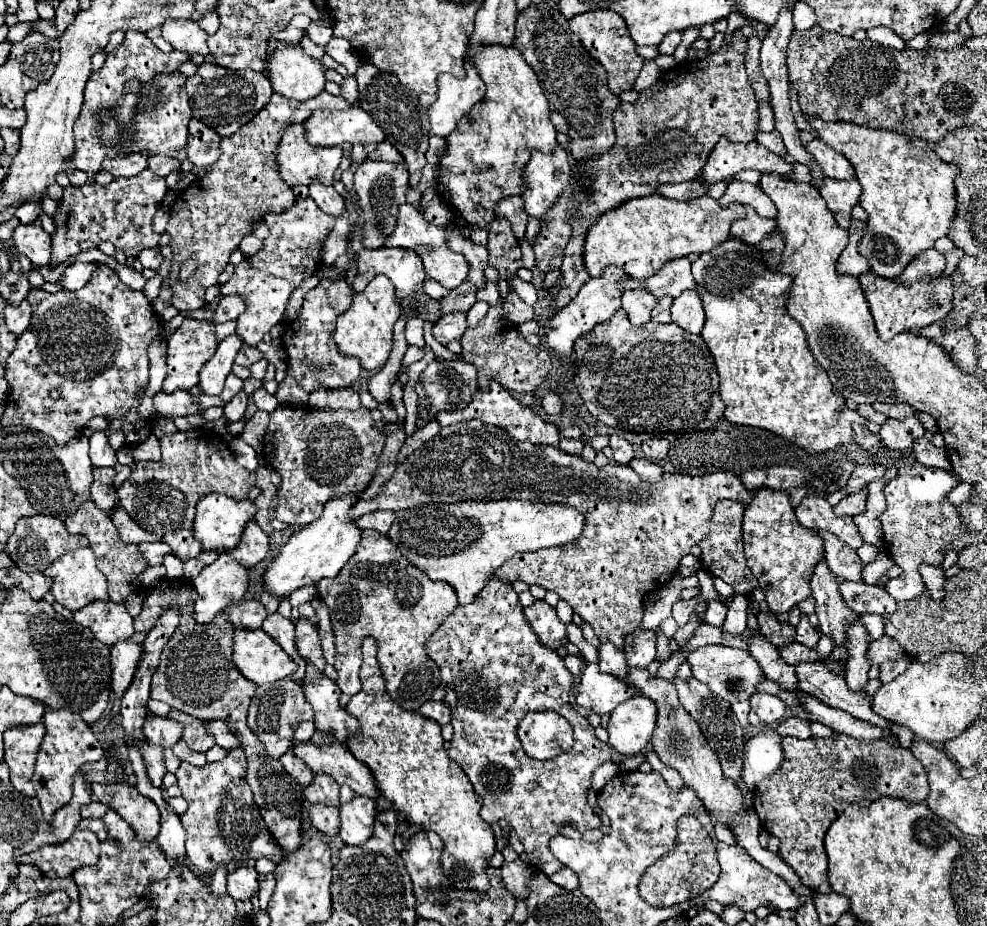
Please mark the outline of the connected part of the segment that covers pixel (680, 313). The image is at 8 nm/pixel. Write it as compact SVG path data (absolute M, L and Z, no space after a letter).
M683 291L673 299L671 305L671 321L683 327L687 333L699 333L705 323L705 313L701 299L695 291Z

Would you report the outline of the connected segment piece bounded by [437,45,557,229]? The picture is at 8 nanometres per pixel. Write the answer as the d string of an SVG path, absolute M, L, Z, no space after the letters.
M481 45L469 47L467 59L477 67L487 85L485 99L475 103L457 123L457 129L445 139L447 149L439 163L437 191L467 221L487 227L495 217L495 205L509 195L521 195L521 169L529 161L531 149L549 153L557 147L555 127L549 119L549 101L539 85L533 67L515 47Z

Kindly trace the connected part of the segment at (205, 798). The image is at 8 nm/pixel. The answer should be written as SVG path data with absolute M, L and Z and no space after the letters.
M229 751L225 759L207 763L205 767L195 767L183 761L175 777L189 805L181 815L181 823L187 831L187 859L197 873L213 875L217 867L231 861L257 861L265 857L279 863L283 859L285 851L273 841L273 835L269 835L269 829L255 807L251 787L245 781L243 751Z

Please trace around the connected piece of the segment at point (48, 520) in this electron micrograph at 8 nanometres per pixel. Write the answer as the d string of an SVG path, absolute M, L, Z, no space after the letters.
M33 515L33 517L21 517L17 521L15 533L9 537L9 543L5 547L5 553L11 557L11 561L27 573L41 573L45 571L59 555L63 555L65 551L71 549L79 549L89 545L89 541L83 535L71 535L63 521L55 519L55 517L47 517L47 515Z

